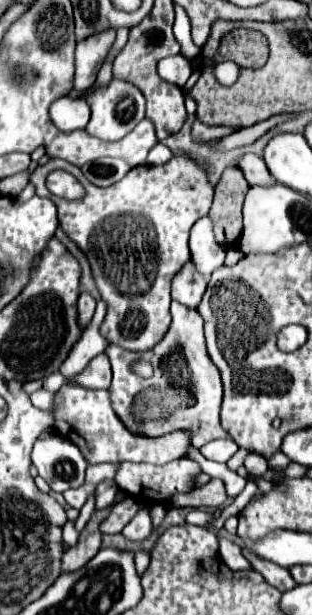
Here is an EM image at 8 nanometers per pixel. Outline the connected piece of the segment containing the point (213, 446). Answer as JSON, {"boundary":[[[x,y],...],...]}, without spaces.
{"boundary":[[[215,439],[215,441],[209,441],[205,443],[199,451],[203,457],[207,459],[213,459],[213,461],[221,461],[221,463],[227,463],[235,453],[237,453],[237,445],[233,439]]]}

